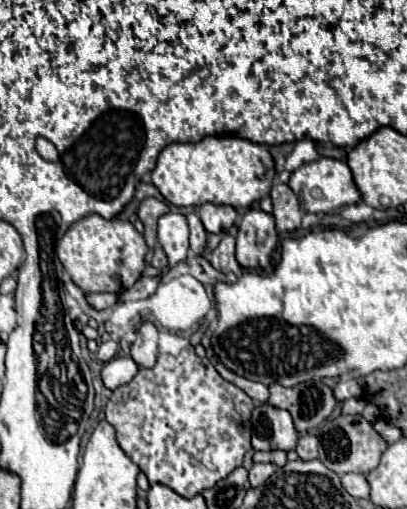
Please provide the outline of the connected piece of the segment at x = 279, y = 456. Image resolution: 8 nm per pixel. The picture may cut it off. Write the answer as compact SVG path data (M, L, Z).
M282 450L256 451L253 456L254 463L274 463L283 467L287 462L287 454Z

